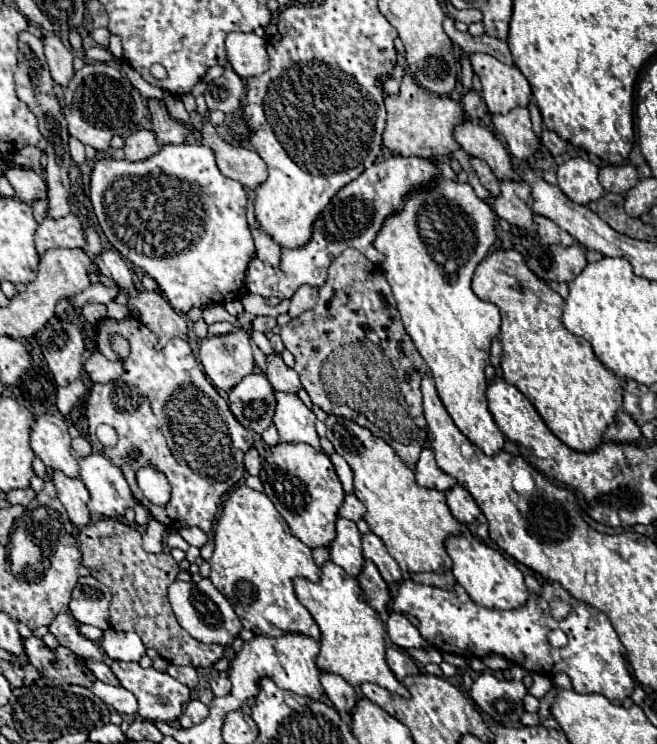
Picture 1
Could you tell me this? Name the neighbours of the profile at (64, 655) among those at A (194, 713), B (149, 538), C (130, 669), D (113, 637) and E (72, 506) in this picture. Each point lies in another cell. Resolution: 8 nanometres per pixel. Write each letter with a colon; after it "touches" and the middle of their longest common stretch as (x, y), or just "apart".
A: apart
B: apart
C: apart
D: apart
E: apart

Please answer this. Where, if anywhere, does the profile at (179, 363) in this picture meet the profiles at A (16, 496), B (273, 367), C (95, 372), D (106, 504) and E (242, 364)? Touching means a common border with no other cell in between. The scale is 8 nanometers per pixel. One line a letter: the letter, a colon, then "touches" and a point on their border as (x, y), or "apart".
A: apart
B: apart
C: touches (109, 381)
D: touches (120, 471)
E: touches (207, 377)

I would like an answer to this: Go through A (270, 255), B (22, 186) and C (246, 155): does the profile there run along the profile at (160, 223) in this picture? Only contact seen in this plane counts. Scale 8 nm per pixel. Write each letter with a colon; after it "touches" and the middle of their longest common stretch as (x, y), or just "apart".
A: touches (252, 239)
B: apart
C: touches (220, 170)

